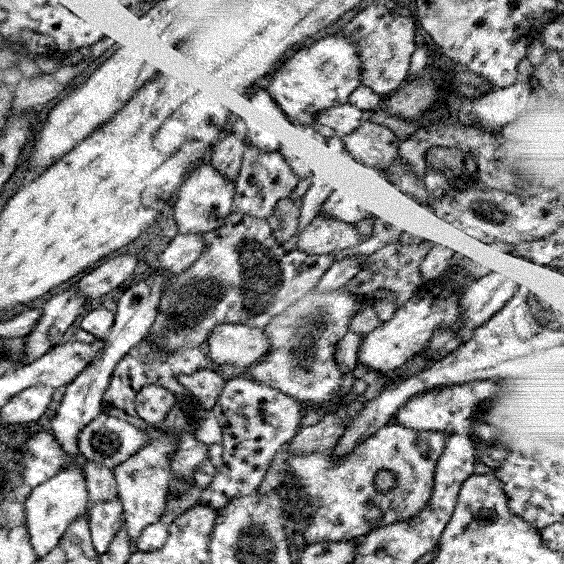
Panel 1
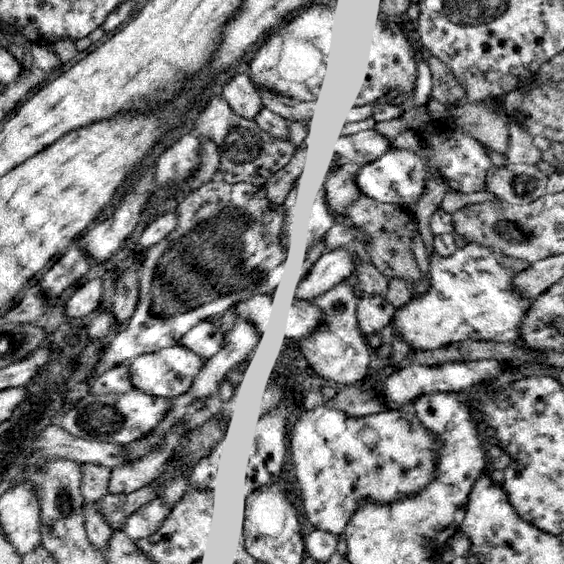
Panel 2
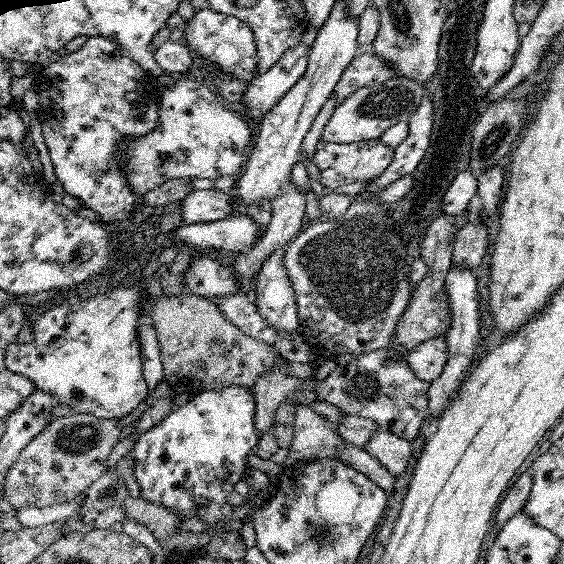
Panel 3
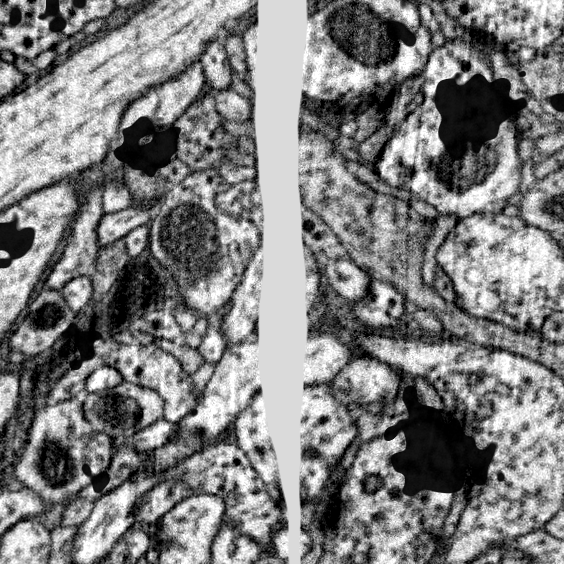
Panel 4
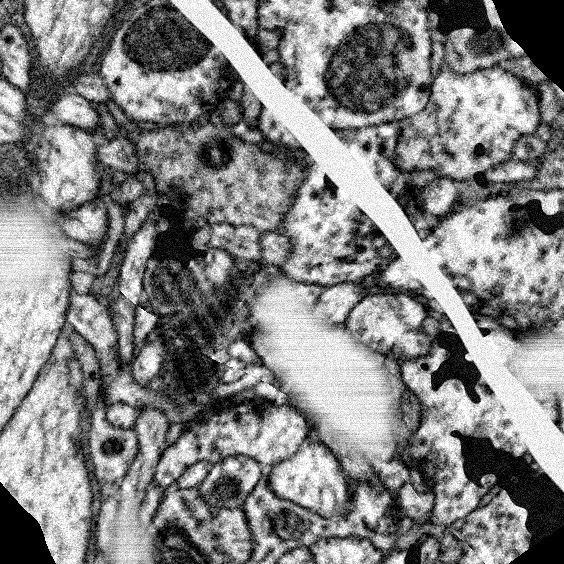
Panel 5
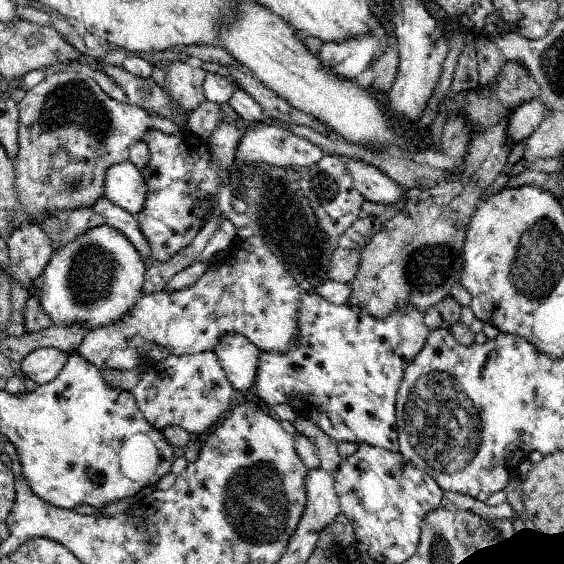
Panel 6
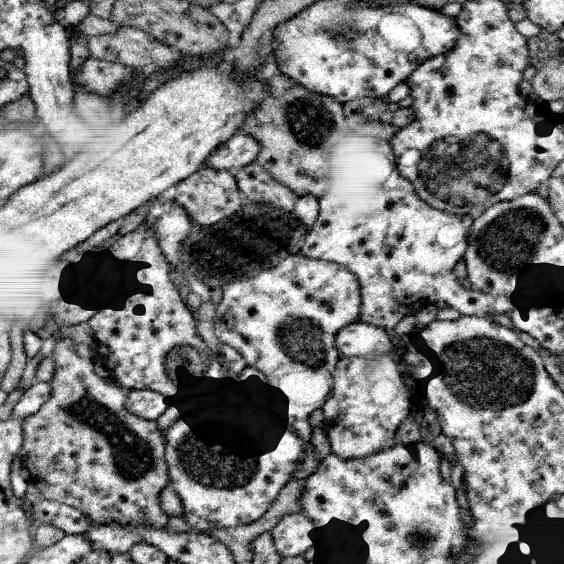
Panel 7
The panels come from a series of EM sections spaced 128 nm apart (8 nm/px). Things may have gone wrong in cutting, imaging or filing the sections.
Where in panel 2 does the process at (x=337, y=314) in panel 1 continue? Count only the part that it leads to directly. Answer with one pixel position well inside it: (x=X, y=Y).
(x=336, y=352)

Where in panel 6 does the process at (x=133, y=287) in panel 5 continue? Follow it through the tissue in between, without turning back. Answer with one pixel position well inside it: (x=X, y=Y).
(x=370, y=183)

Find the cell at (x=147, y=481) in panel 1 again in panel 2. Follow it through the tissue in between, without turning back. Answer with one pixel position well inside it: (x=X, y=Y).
(x=239, y=344)

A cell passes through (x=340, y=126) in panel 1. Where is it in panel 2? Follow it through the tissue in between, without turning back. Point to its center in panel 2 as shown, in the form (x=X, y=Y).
(x=293, y=111)

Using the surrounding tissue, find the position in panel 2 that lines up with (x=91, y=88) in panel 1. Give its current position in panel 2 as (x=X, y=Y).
(x=96, y=72)

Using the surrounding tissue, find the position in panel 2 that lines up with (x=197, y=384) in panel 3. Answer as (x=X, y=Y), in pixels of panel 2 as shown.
(x=404, y=209)

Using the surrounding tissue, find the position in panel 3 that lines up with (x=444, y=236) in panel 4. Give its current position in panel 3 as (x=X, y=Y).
(x=153, y=373)

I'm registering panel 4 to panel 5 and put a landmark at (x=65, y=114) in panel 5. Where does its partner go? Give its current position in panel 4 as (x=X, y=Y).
(x=191, y=32)

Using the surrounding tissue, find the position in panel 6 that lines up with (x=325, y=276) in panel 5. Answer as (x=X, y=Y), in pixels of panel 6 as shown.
(x=262, y=340)

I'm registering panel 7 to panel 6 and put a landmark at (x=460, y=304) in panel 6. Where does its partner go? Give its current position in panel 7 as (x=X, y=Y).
(x=358, y=118)

